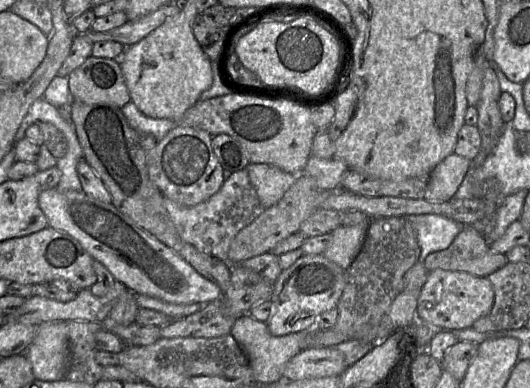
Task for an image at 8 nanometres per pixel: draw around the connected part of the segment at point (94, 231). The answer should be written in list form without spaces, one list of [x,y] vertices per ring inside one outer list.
[[[56,188],[42,191],[38,197],[38,202],[49,227],[66,233],[77,240],[94,260],[99,261],[108,269],[117,282],[123,284],[127,290],[135,295],[146,295],[173,304],[198,303],[202,305],[222,297],[223,292],[218,285],[201,276],[175,251],[139,227],[112,203],[104,203],[94,199],[83,191],[60,191]]]

